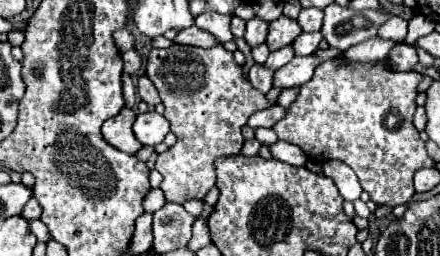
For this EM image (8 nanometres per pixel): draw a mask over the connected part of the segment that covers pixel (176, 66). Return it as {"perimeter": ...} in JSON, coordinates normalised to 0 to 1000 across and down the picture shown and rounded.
{"perimeter":[[[389,172],[375,195],[348,188],[334,227],[334,297],[361,352],[366,398],[375,414],[375,461],[389,477],[389,516],[398,523],[402,555],[370,602],[357,609],[352,656],[370,688],[366,742],[380,789],[416,797],[425,781],[457,781],[480,727],[489,727],[489,625],[507,609],[548,602],[552,578],[552,523],[548,500],[561,484],[566,453],[602,430],[630,398],[611,398],[607,375],[570,336],[557,305],[552,266],[534,242],[530,203],[516,203],[507,180],[484,188],[443,188],[443,180],[402,180]]]}

